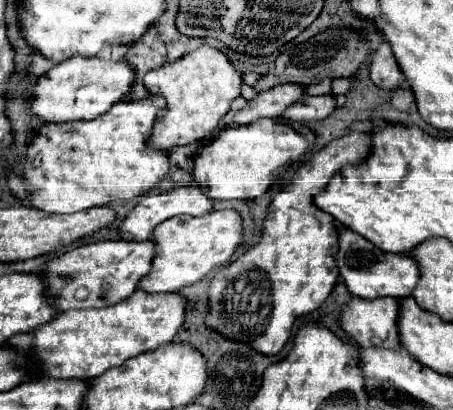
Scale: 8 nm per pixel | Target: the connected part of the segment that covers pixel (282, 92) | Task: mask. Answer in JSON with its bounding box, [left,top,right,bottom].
[234,84,304,126]

